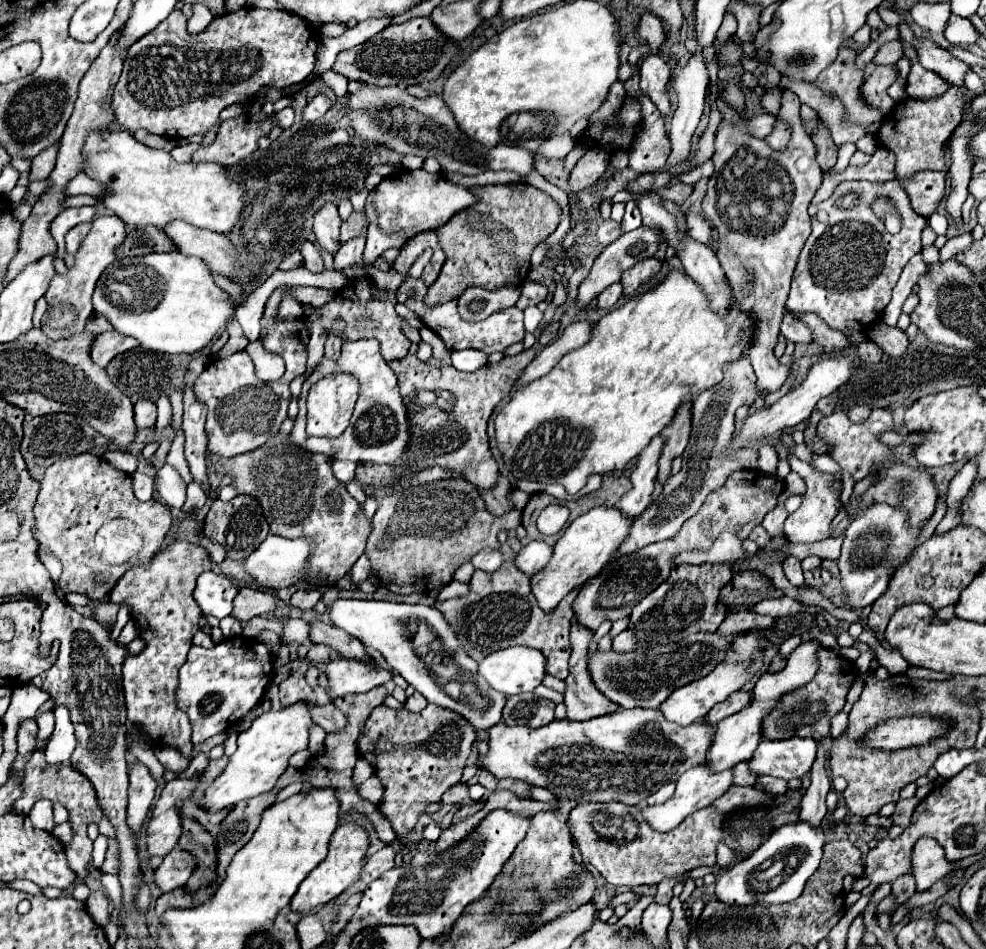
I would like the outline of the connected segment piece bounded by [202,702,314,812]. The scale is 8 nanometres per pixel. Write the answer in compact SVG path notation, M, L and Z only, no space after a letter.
M296 702L278 712L270 710L258 716L248 730L238 734L238 750L230 756L230 762L224 768L224 772L214 780L214 784L204 794L202 800L204 810L216 812L224 806L234 806L240 800L272 790L278 776L286 770L290 756L300 750L308 750L310 728L314 726L314 720L310 716L312 708L314 704L310 702Z

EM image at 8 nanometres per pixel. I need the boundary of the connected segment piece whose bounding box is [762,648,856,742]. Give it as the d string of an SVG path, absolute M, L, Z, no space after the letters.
M822 648L818 652L818 658L820 658L820 668L814 680L808 682L804 688L786 694L778 702L778 706L770 712L770 716L764 720L764 732L762 732L764 738L784 740L784 738L800 736L800 738L814 738L816 742L820 742L830 736L830 720L844 708L846 694L856 678L856 668L852 662L844 660L834 650Z

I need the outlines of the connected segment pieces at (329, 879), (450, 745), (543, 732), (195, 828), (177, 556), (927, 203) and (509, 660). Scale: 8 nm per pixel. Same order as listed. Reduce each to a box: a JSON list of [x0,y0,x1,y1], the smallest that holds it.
[[290,820,370,914],[358,704,476,838],[478,708,716,804],[178,814,218,890],[108,540,211,758],[900,170,946,216],[478,646,544,692]]

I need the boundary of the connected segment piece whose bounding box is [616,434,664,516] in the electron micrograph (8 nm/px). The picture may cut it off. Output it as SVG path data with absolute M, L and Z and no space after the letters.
M658 434L638 456L636 470L632 472L632 490L616 504L624 514L628 516L638 516L642 514L648 504L652 502L652 492L654 492L654 480L658 474L658 460L660 452L664 448L664 438Z

